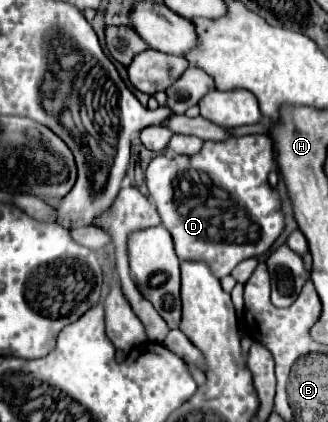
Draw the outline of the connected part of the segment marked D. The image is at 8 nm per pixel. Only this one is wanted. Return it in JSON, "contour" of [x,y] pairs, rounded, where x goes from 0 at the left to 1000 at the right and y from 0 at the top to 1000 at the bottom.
{"contour":[[[762,318],[695,327],[677,336],[622,336],[598,370],[506,370],[482,365],[445,403],[451,460],[476,483],[494,536],[524,555],[530,588],[549,616],[628,621],[659,659],[695,654],[713,630],[750,611],[805,602],[866,545],[854,469],[817,436],[817,408],[835,398],[835,360],[811,318]]]}

